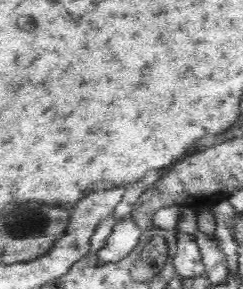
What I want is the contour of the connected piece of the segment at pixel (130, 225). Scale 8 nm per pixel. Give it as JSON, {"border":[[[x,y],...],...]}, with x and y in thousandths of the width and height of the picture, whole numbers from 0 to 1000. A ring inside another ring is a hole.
{"border":[[[543,740],[498,751],[481,761],[461,813],[436,830],[428,855],[391,875],[391,903],[407,917],[502,903],[568,848],[580,803]]]}

